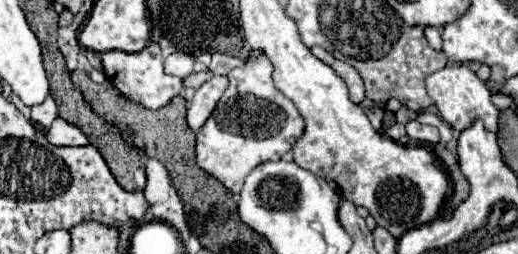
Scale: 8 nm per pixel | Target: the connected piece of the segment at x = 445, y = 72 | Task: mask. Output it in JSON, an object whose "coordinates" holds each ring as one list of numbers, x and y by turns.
{"coordinates":[[447,65,441,71,431,73,425,79,427,85,427,93,433,99,437,113,443,121,447,121,455,131,463,131,469,125,473,125,473,121,481,119,485,123,485,129,491,133,497,133,499,125,499,109,493,105,491,101,491,93,485,85,485,81,481,81,467,65]]}

